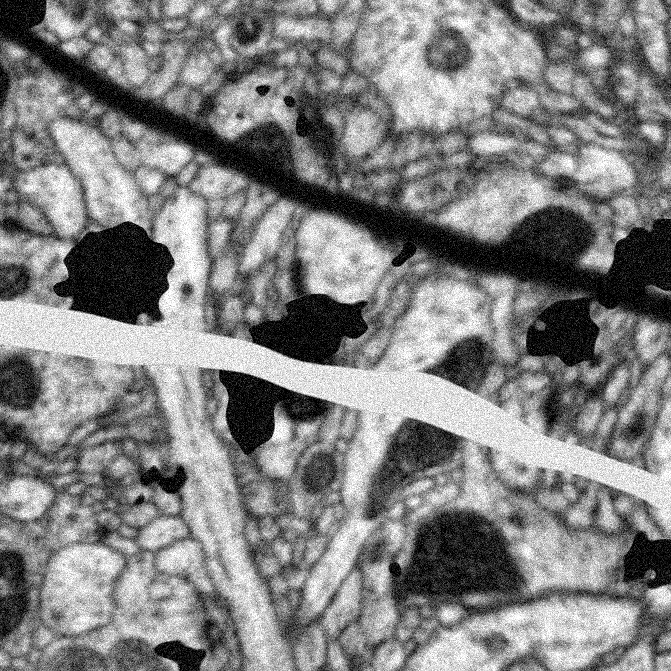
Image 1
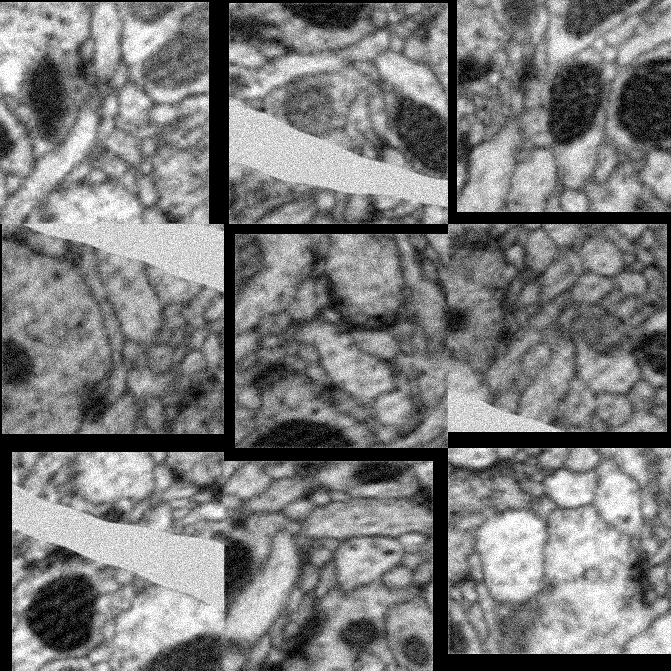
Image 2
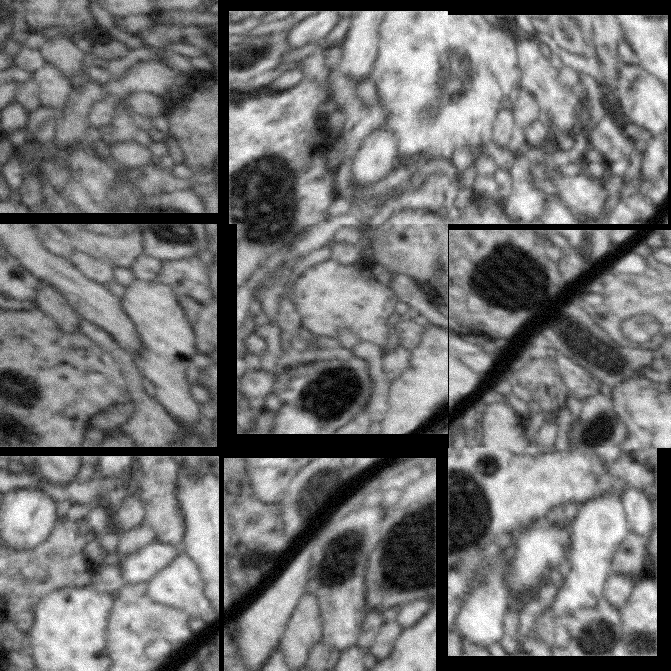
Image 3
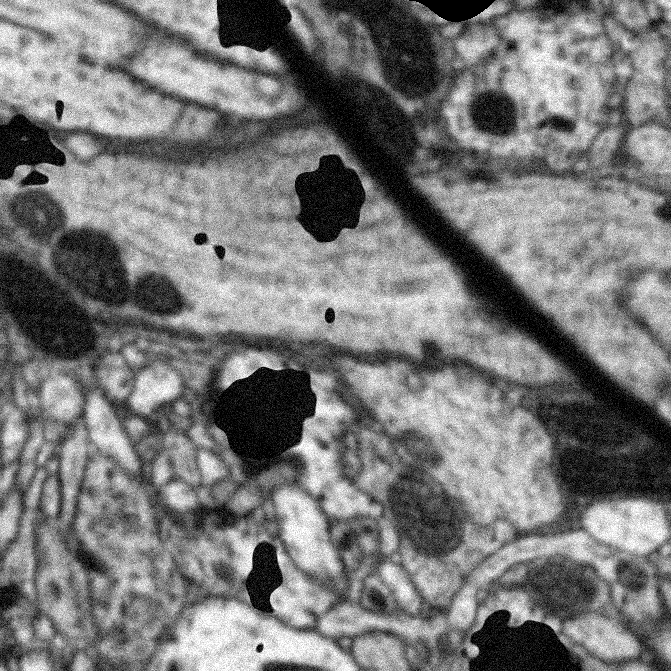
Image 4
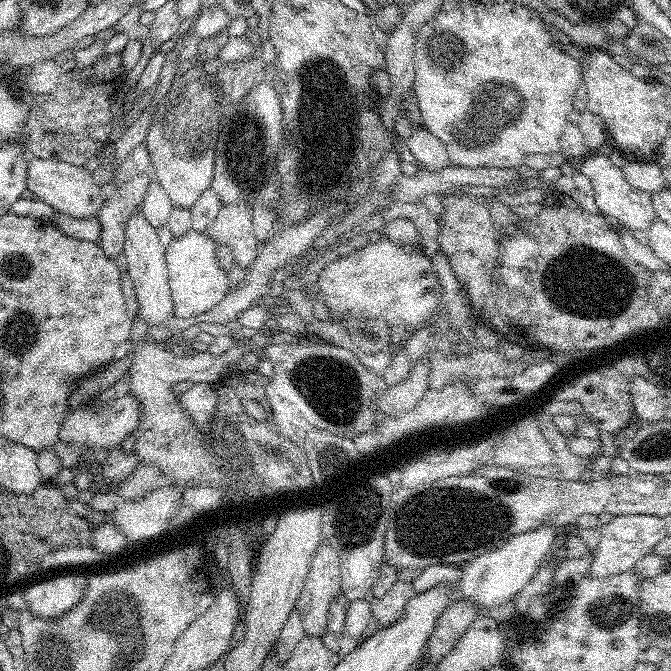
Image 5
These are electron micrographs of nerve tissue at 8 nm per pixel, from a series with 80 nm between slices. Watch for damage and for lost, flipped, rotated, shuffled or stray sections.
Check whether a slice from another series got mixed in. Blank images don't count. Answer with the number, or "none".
4

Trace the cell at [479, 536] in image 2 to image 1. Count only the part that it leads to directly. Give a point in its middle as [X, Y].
[77, 597]

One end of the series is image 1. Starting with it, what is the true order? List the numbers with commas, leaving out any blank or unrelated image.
1, 3, 5, 2

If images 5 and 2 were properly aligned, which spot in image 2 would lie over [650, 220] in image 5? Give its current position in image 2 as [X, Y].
[374, 381]

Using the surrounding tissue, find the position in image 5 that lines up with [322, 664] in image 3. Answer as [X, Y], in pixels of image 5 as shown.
[334, 615]

